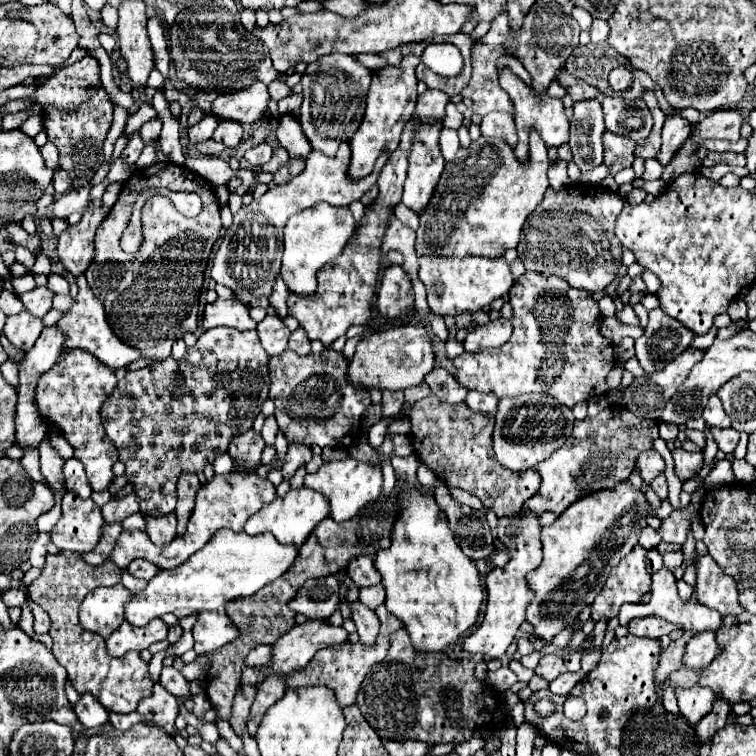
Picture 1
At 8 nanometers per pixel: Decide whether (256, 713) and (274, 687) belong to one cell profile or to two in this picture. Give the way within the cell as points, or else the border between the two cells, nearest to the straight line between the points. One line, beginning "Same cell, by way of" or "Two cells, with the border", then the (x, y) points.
Same cell, by way of (267, 701)

